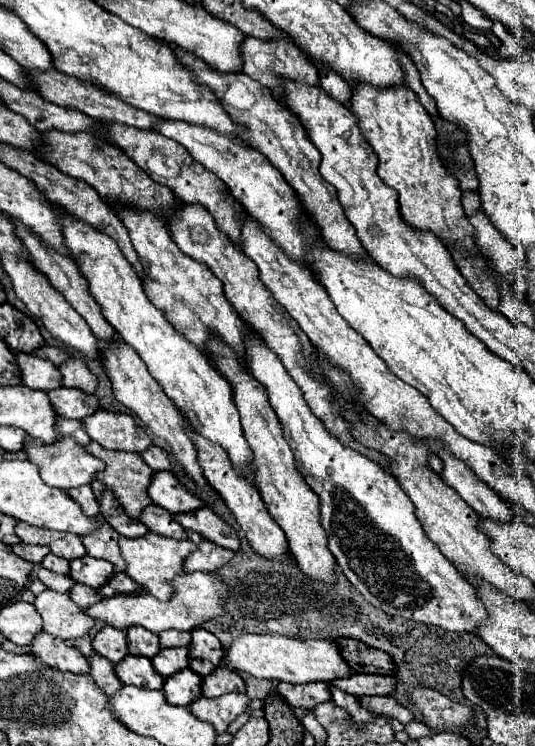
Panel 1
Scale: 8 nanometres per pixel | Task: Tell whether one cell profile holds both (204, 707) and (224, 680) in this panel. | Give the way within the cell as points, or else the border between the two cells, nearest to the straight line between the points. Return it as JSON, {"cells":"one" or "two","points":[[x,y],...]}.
{"cells":"two","points":[[202,696],[205,696],[205,698],[219,698],[219,696],[223,696],[223,694],[233,692],[240,692],[241,694],[246,693]]}

